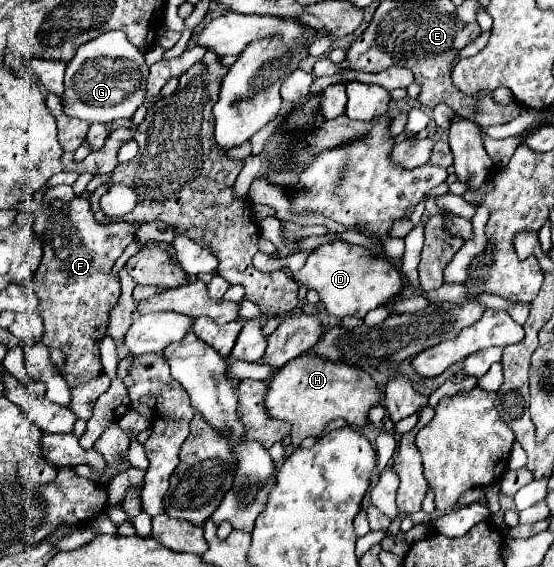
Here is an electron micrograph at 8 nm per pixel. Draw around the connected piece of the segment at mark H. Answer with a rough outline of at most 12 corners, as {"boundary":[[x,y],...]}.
{"boundary":[[299,356],[265,408],[291,445],[337,418],[367,426],[381,388],[365,370]]}

